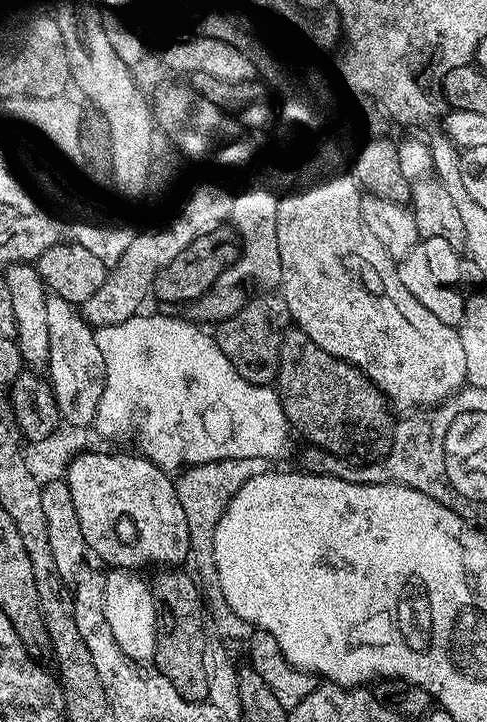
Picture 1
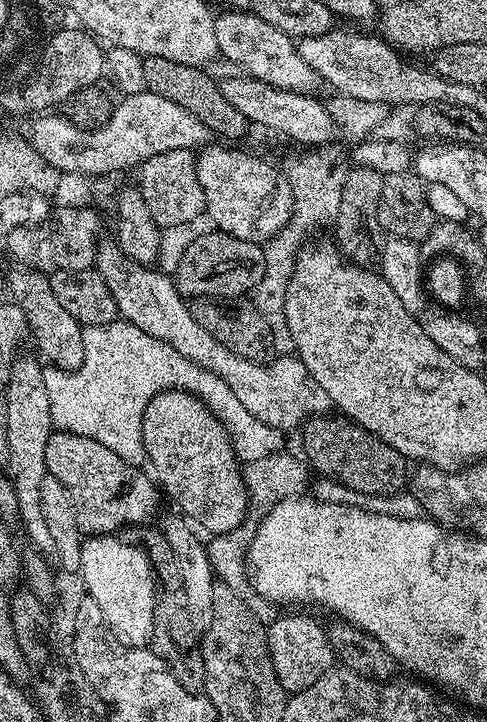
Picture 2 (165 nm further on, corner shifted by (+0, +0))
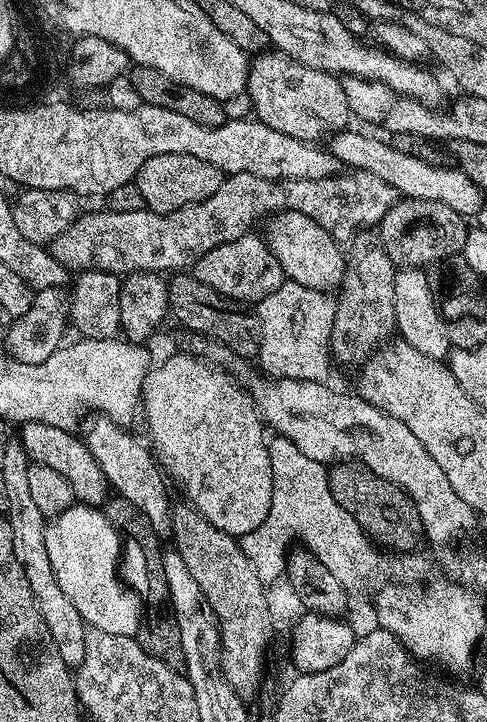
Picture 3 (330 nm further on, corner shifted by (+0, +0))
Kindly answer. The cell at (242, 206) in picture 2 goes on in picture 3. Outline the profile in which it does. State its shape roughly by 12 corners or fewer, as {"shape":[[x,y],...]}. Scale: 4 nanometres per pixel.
{"shape":[[285,210],[263,229],[287,279],[327,293],[344,282],[338,241]]}

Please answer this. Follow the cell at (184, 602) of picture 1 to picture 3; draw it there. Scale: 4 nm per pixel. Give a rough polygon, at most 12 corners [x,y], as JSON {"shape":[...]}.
{"shape":[[113,495],[103,505],[123,551],[140,563],[144,618],[135,639],[166,666],[184,667],[161,537]]}

